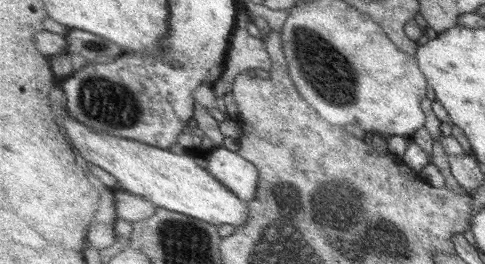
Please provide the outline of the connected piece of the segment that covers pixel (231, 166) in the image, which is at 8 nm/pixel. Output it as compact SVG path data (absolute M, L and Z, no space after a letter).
M225 147L208 152L207 169L225 184L237 197L250 204L258 196L259 169L235 151Z

